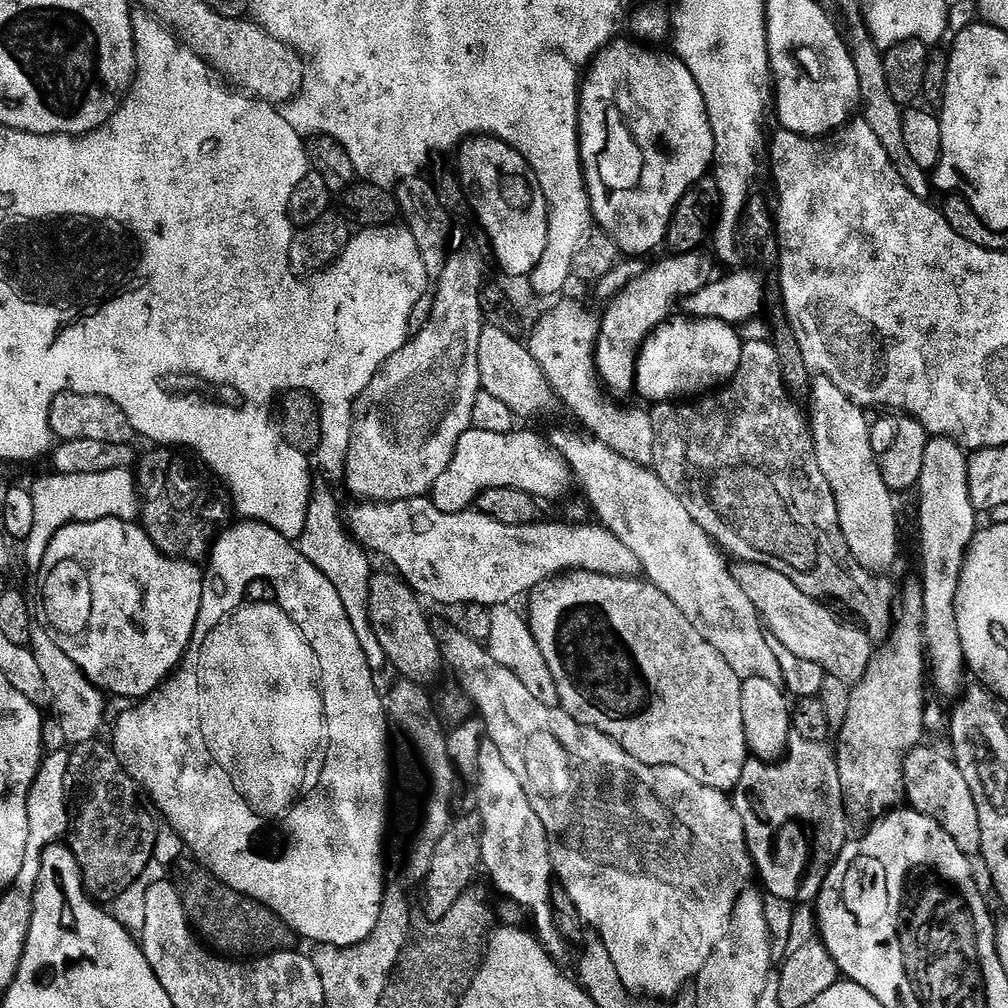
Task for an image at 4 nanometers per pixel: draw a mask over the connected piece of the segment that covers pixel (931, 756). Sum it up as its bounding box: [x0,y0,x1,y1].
[904,747,982,858]

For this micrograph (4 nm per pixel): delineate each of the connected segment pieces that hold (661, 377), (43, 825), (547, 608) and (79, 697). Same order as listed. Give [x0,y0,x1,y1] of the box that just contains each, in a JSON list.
[[635,319,744,402],[14,751,72,893],[526,571,750,793],[30,623,106,745]]

